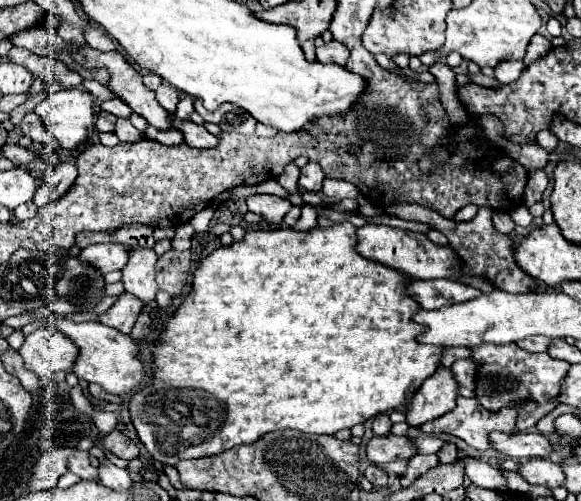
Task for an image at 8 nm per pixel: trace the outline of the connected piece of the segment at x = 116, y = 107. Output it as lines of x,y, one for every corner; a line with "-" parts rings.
114,97
114,99
110,99
110,101
102,101
100,107
102,107
104,111
116,115
116,117
126,117
126,119
128,119
130,113
132,113
132,109
126,107
126,103
122,103
122,99
118,99
118,97

